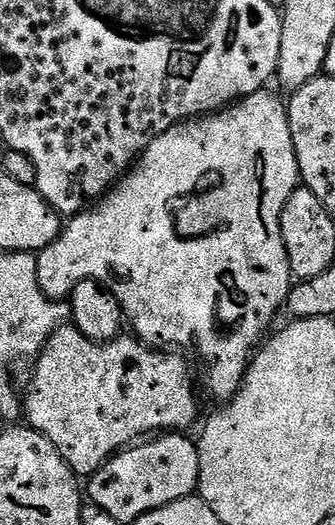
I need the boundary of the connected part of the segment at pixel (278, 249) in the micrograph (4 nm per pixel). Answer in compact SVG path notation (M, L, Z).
M260 92L241 98L230 106L214 113L204 114L198 118L188 118L179 122L169 132L157 136L149 148L135 159L134 166L90 208L74 215L71 222L60 229L59 235L38 251L36 257L37 280L39 289L47 298L54 300L70 299L73 288L81 284L81 280L100 282L102 286L113 292L123 309L124 319L133 329L134 337L147 346L156 348L183 348L192 346L203 361L203 378L207 381L207 390L219 400L230 400L241 388L247 367L251 364L253 351L268 337L269 331L276 325L275 317L287 305L287 297L293 285L293 275L289 268L289 256L285 252L285 240L281 240L281 212L285 208L285 200L300 189L299 165L293 148L293 136L287 119L287 107L284 99L275 94Z

